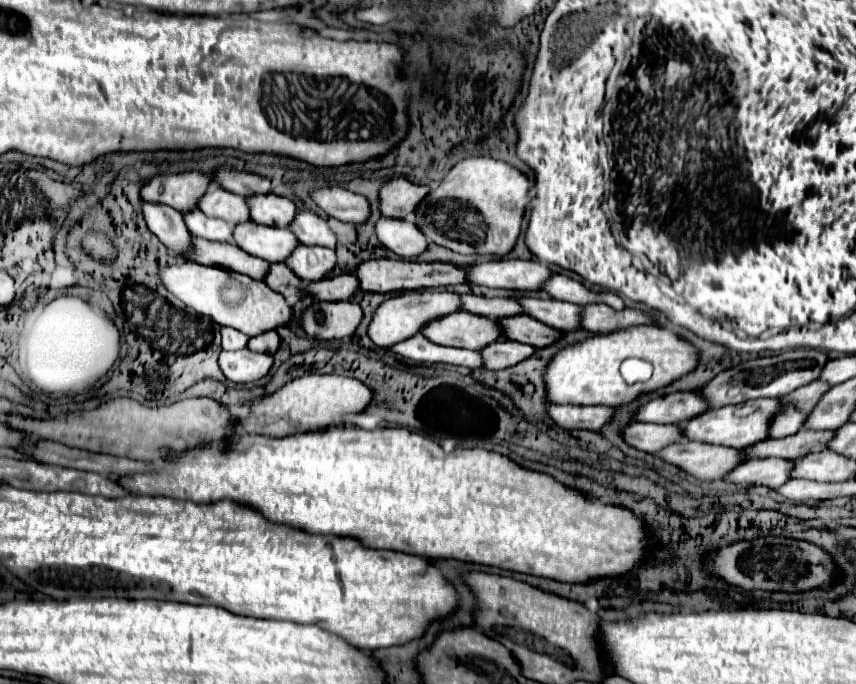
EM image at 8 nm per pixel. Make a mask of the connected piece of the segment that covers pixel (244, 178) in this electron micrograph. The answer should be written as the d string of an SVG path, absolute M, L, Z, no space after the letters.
M222 167L216 173L216 181L220 187L224 187L230 193L242 195L242 197L252 197L252 195L268 195L272 191L270 179L244 173L244 171L234 171L228 167Z

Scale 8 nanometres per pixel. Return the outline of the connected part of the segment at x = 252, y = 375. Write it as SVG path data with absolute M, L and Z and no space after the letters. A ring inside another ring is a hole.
M248 349L220 353L220 369L232 383L254 383L268 375L272 363L272 355L260 355Z

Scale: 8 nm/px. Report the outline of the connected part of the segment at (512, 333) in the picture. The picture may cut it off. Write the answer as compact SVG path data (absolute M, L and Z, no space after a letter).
M516 315L516 317L506 317L500 321L504 337L512 341L520 341L526 345L532 345L536 349L554 345L556 341L562 339L562 331L548 327L528 315Z

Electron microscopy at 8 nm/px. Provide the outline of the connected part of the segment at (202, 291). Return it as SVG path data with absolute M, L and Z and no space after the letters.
M180 261L176 265L164 267L160 271L160 277L162 283L168 285L168 291L176 295L184 305L200 315L214 319L218 325L238 329L248 337L286 327L294 315L286 299L280 293L272 291L264 281L238 275L234 271L224 271L220 267L204 267L194 261Z

